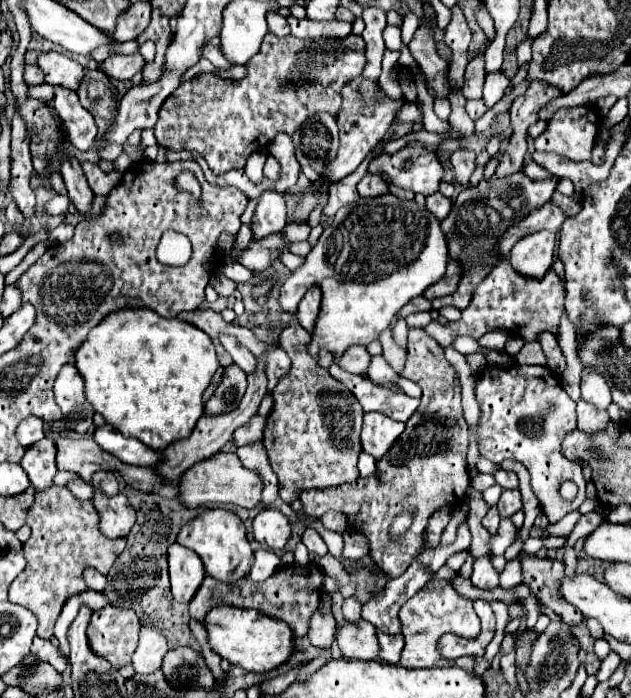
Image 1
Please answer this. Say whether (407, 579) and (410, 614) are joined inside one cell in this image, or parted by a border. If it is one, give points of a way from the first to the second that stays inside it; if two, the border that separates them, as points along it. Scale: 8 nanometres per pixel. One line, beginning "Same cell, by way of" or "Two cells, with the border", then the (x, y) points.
Two cells, with the border (399, 664), (401, 653), (405, 646), (399, 617), (400, 610), (414, 594), (417, 594), (431, 580)

